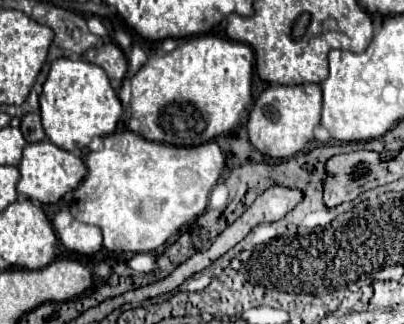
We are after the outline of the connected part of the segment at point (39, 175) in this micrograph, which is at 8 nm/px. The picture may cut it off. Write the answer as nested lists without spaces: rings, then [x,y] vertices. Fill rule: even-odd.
[[[40,141],[40,143],[30,143],[24,147],[22,161],[18,165],[22,179],[18,181],[18,193],[26,195],[30,199],[36,199],[40,203],[56,203],[64,197],[64,193],[76,189],[80,181],[86,175],[86,165],[80,157],[56,147],[54,143]]]

